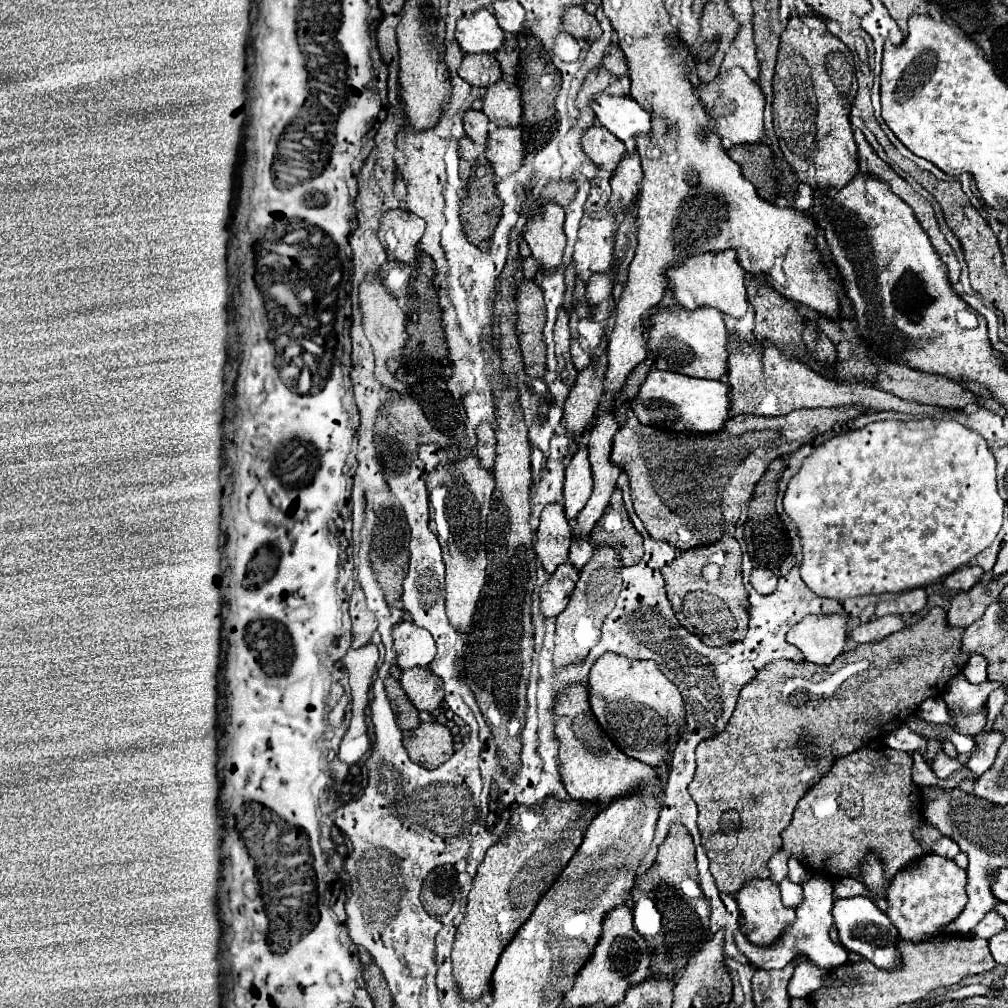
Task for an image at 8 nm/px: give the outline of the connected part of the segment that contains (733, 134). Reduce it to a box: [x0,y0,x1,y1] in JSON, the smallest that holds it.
[699,68,765,144]

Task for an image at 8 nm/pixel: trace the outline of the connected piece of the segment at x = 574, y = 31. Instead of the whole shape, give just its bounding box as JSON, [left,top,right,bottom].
[563,6,603,42]

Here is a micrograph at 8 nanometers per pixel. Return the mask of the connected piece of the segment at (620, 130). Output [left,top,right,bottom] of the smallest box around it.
[591,94,651,142]

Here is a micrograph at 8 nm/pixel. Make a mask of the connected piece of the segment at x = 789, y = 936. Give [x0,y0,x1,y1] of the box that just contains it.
[735,876,849,970]

